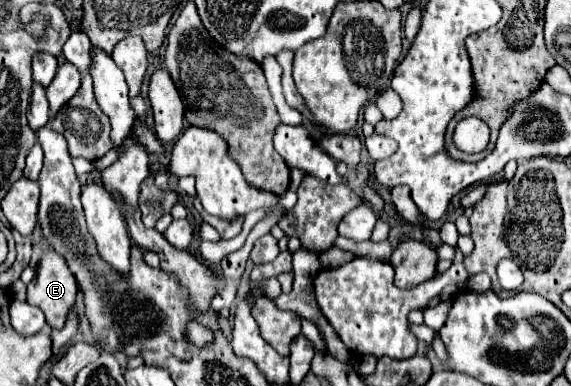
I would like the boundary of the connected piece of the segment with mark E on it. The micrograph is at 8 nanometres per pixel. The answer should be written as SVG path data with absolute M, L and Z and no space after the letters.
M52 249L38 263L32 283L28 283L28 303L40 307L52 329L62 329L76 303L78 285L68 265Z

